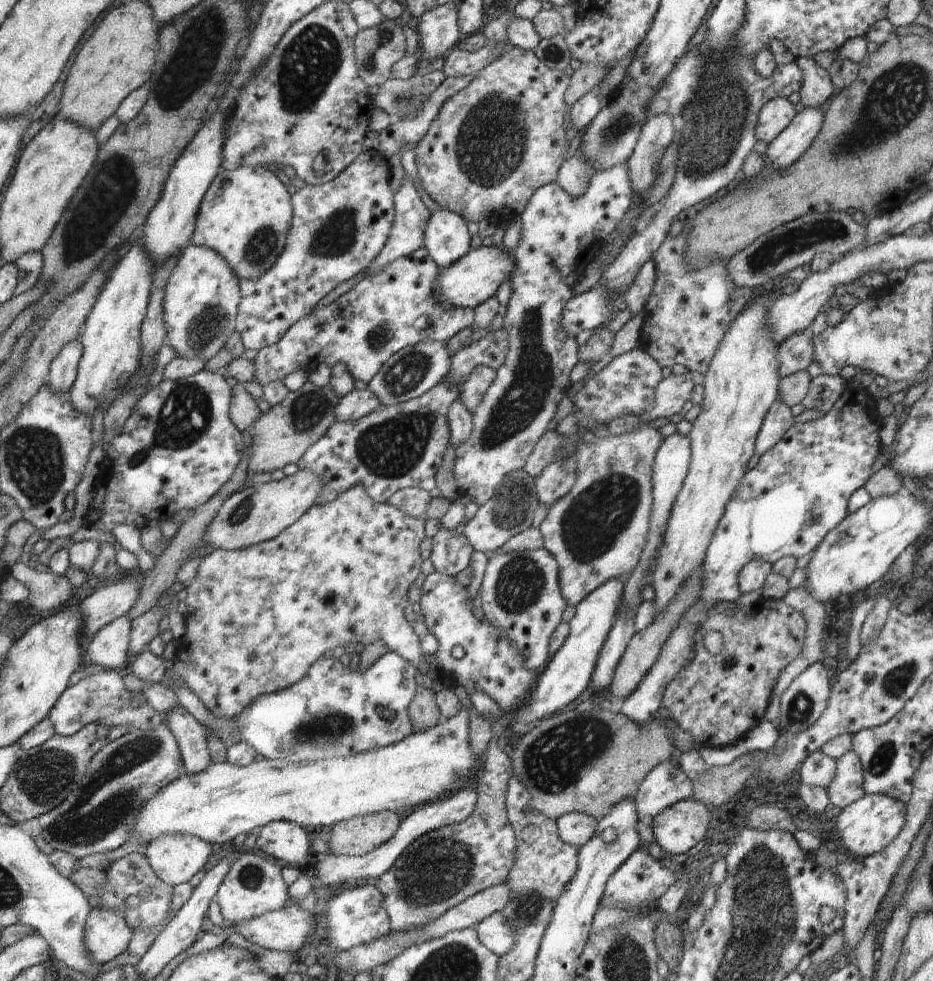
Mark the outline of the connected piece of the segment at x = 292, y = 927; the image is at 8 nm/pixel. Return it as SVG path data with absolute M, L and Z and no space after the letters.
M289 903L277 911L270 911L247 921L228 926L246 940L275 951L302 952L306 939L313 933L315 916Z

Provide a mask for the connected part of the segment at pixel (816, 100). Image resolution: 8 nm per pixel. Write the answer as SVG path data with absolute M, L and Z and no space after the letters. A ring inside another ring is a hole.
M806 57L794 58L804 75L799 90L802 106L805 109L824 109L831 96L836 93L831 76L826 69Z

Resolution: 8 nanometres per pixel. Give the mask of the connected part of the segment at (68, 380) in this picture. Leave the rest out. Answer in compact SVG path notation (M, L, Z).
M80 336L66 344L51 362L47 384L51 391L69 391L74 384L83 349L79 340Z

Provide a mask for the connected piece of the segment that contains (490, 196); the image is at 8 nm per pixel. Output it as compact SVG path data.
M510 47L500 57L480 69L479 73L474 77L474 80L471 80L466 88L460 89L455 95L452 95L444 102L436 118L432 121L428 132L413 147L418 169L416 176L420 178L424 192L440 208L458 213L467 223L479 223L481 220L488 220L496 226L503 226L510 222L516 214L520 216L524 212L530 197L536 192L536 189L542 188L544 185L550 183L556 183L560 167L564 164L570 145L568 140L566 140L566 130L564 130L564 113L569 110L569 107L565 103L564 95L566 89L569 87L570 81L571 78L564 71L553 71L551 68L548 68L534 54L534 51L527 51L518 47Z

